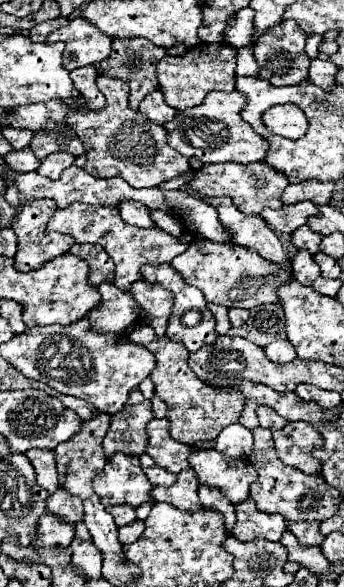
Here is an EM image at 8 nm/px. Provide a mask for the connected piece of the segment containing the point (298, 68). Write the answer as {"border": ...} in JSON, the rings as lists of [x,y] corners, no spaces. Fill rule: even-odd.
{"border":[[[293,19],[281,21],[275,27],[271,27],[267,33],[263,33],[261,39],[253,43],[253,55],[261,67],[259,77],[267,79],[271,85],[277,85],[277,87],[299,85],[303,79],[307,79],[307,67],[311,59],[305,53],[305,39],[307,39],[307,33],[301,31],[301,27],[293,23]]]}

